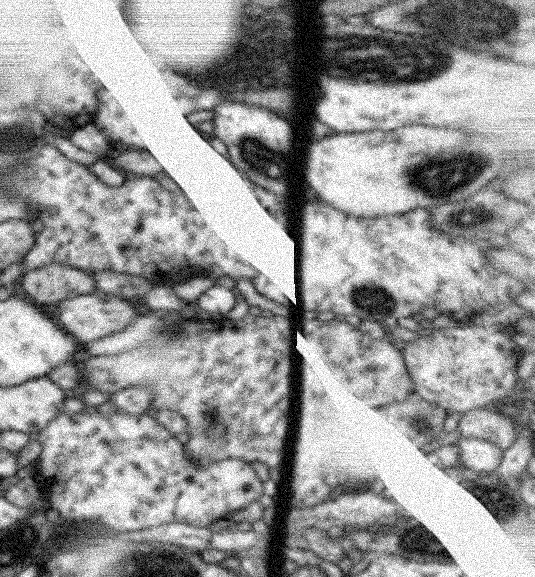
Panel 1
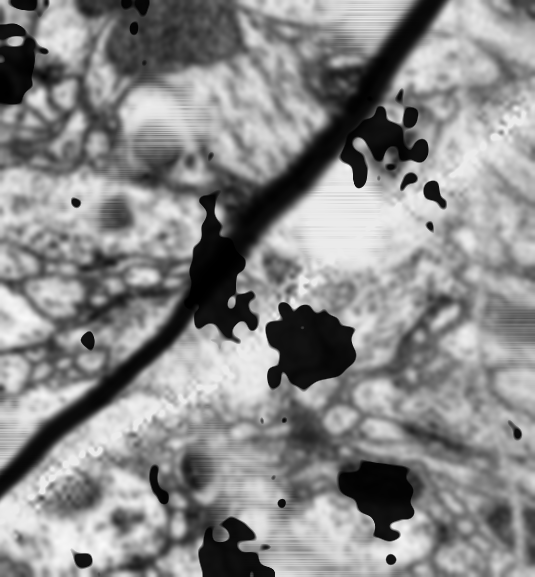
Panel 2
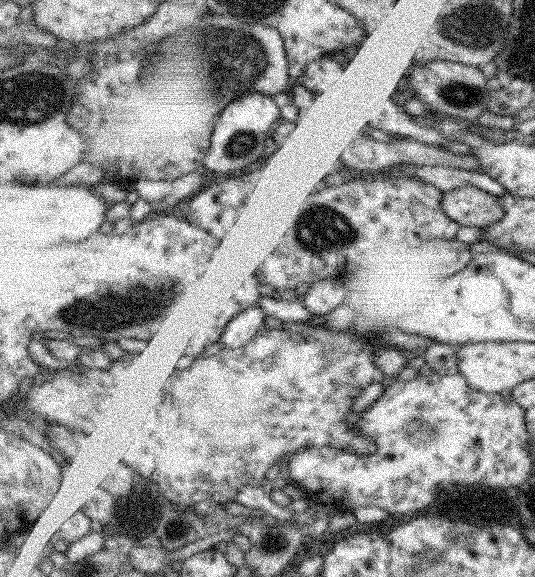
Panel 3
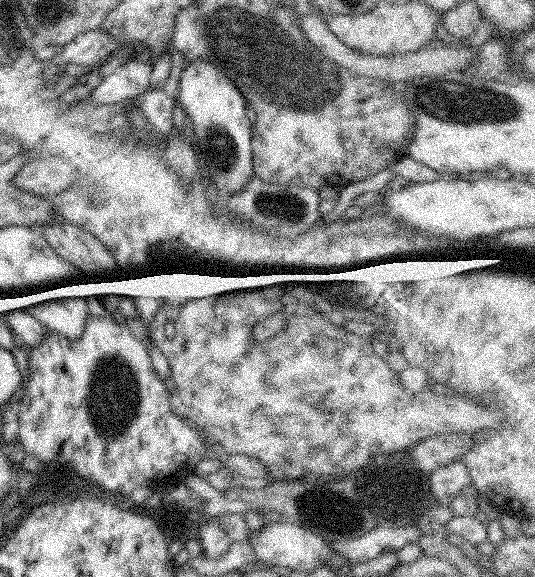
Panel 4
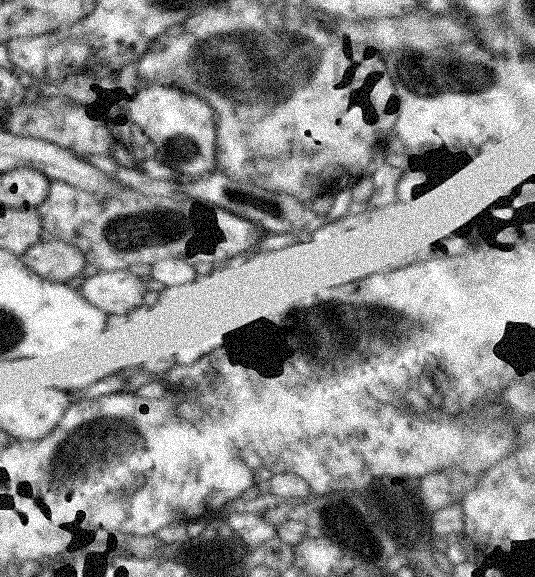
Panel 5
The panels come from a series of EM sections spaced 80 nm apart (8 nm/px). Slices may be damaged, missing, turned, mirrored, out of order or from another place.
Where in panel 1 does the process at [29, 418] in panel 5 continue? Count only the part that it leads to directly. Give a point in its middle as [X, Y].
[24, 409]

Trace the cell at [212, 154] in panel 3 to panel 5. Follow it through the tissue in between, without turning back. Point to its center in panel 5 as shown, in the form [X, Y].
[178, 124]

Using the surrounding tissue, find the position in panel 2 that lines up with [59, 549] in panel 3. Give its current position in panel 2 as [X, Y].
[414, 455]

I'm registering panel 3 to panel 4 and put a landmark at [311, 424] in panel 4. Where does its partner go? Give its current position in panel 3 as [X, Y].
[202, 448]

